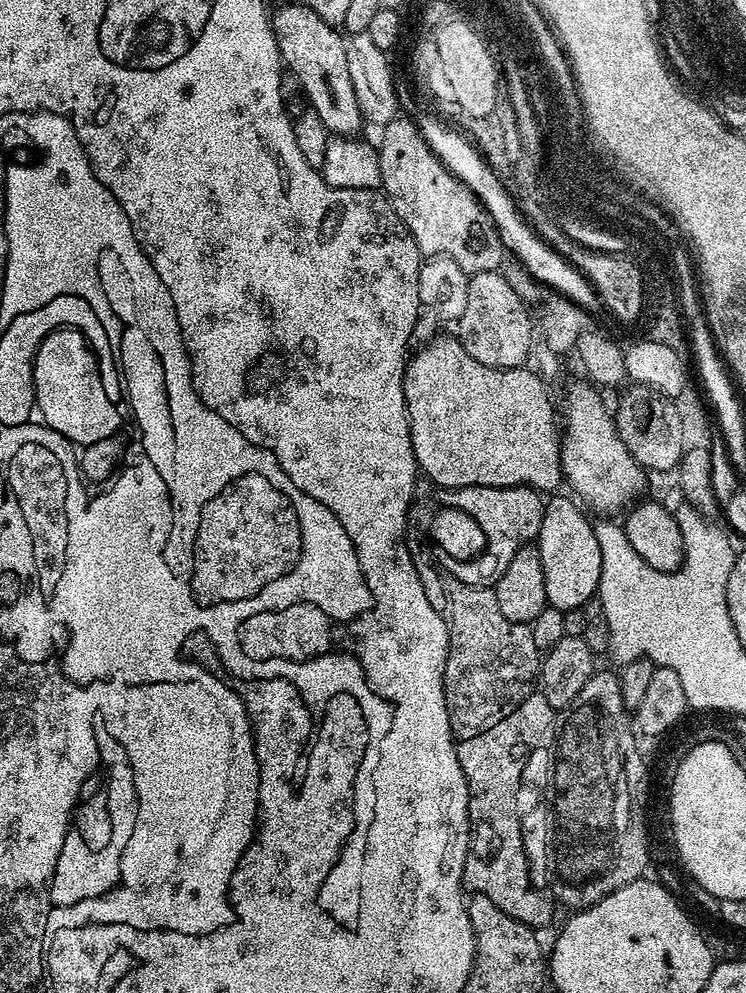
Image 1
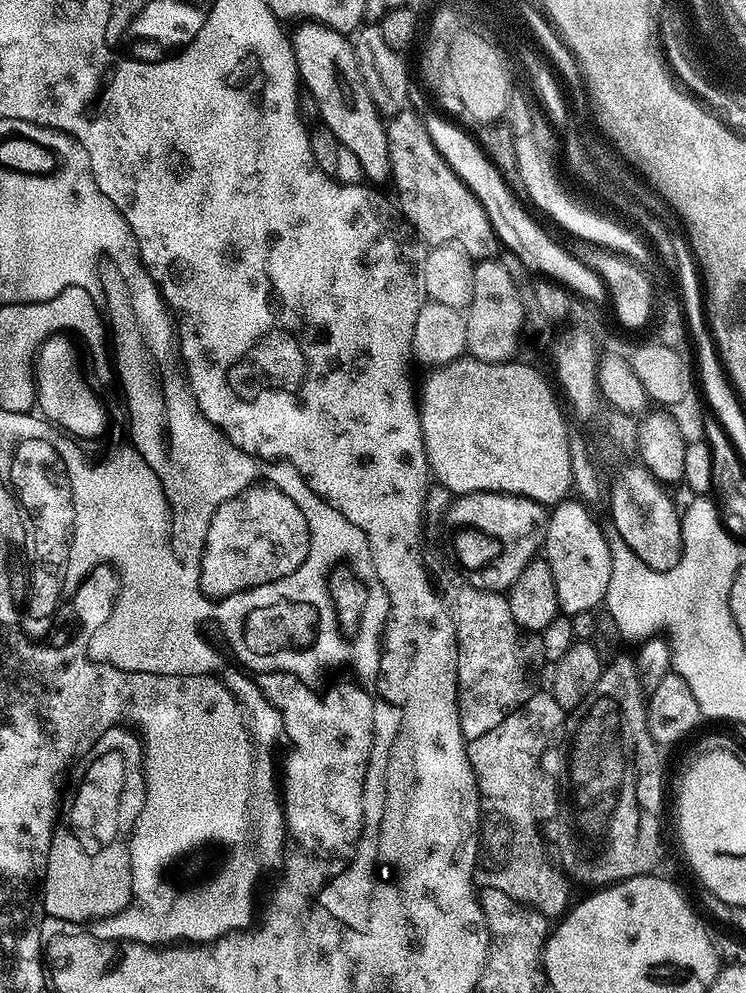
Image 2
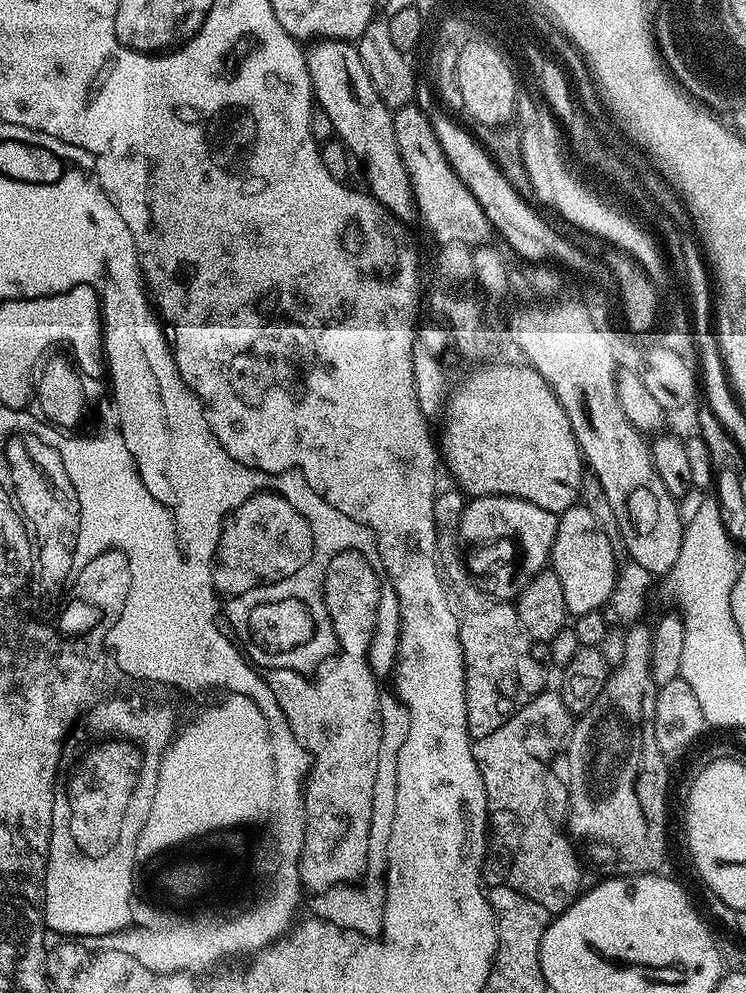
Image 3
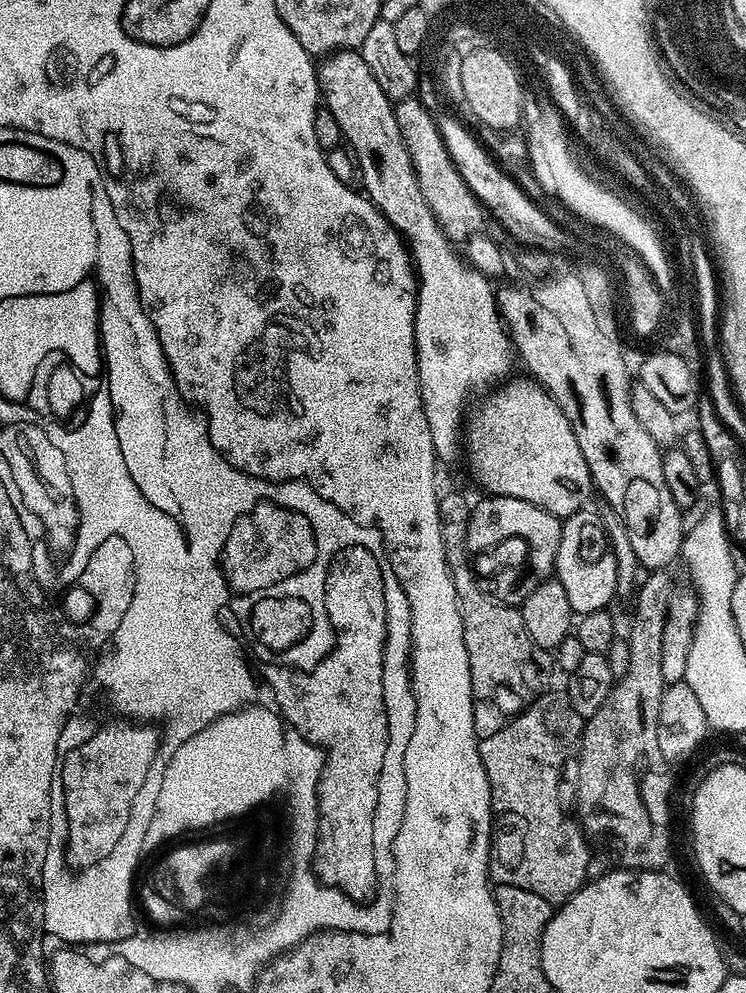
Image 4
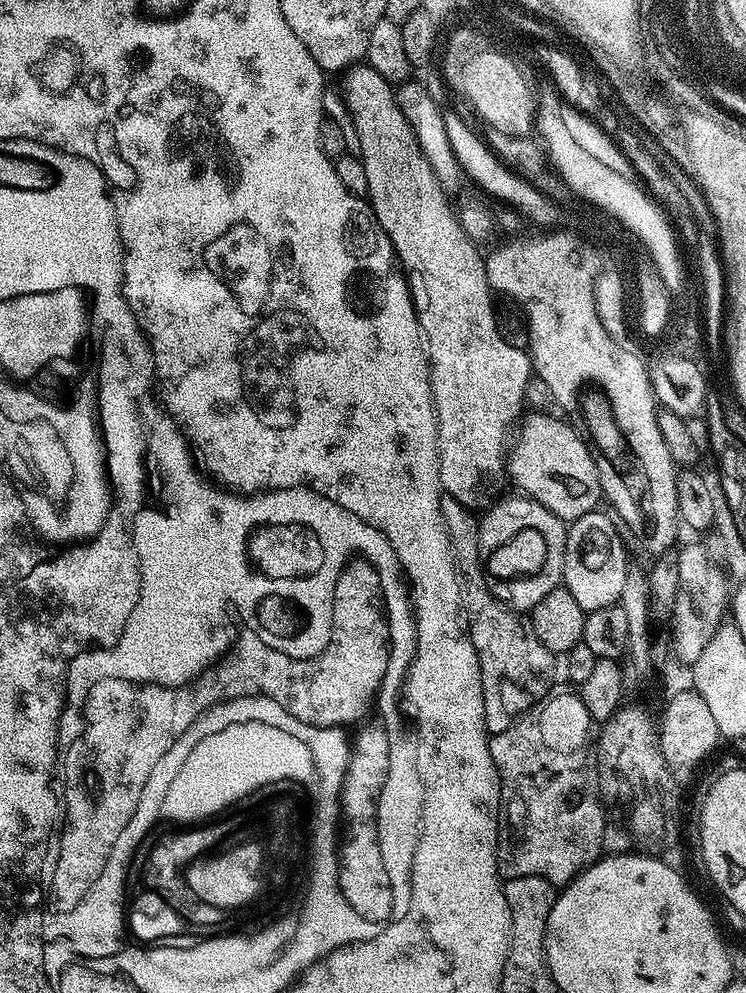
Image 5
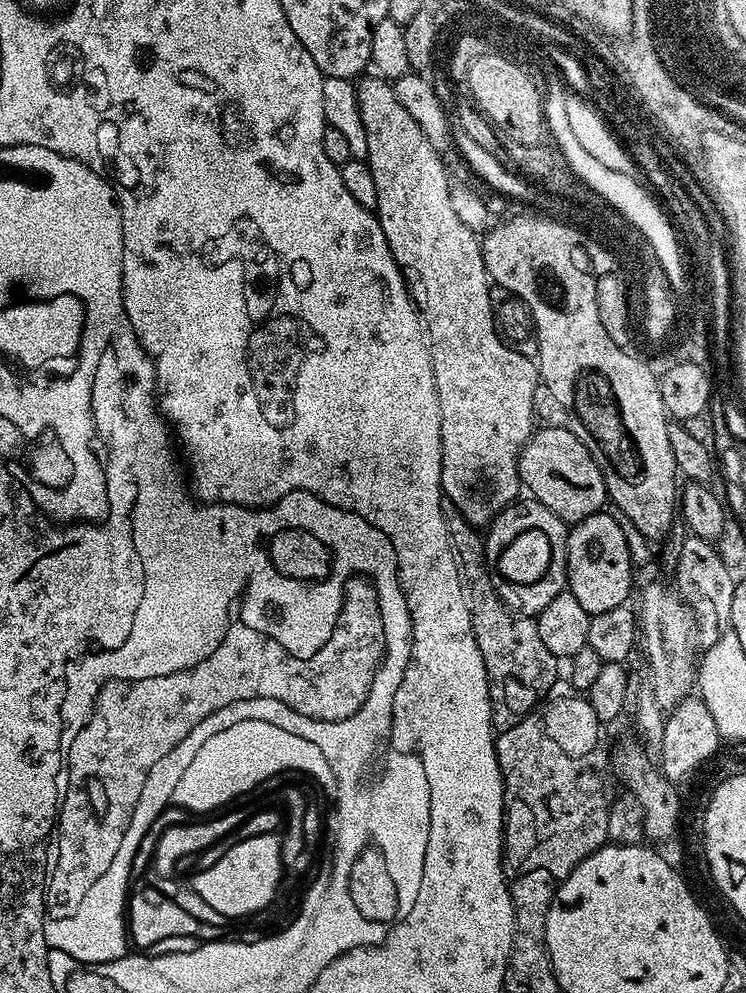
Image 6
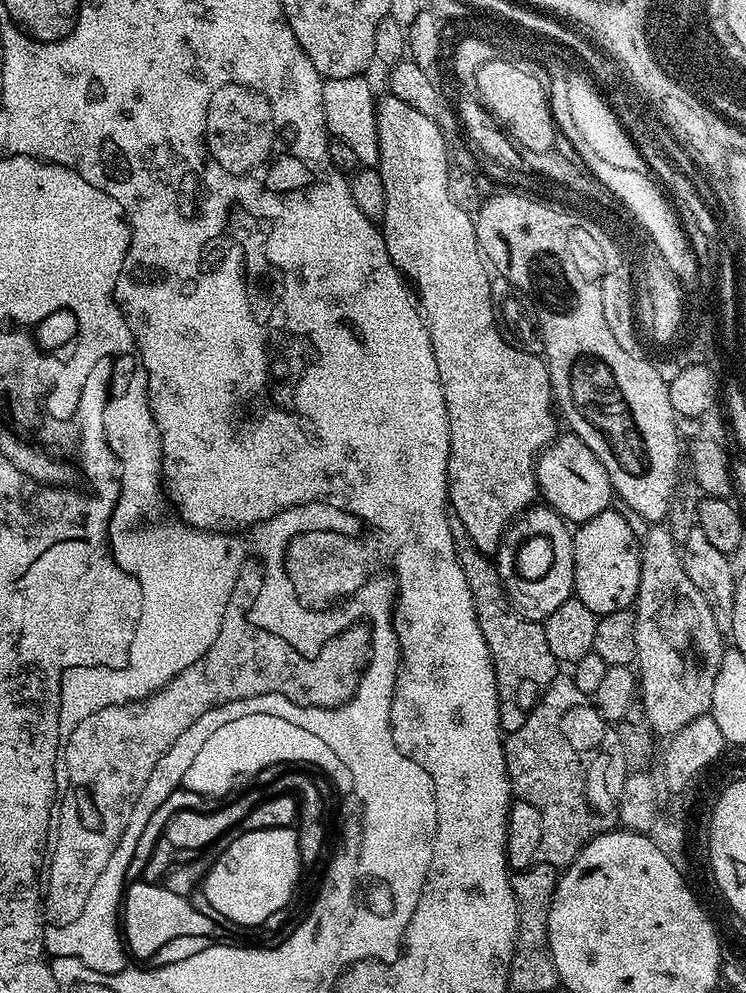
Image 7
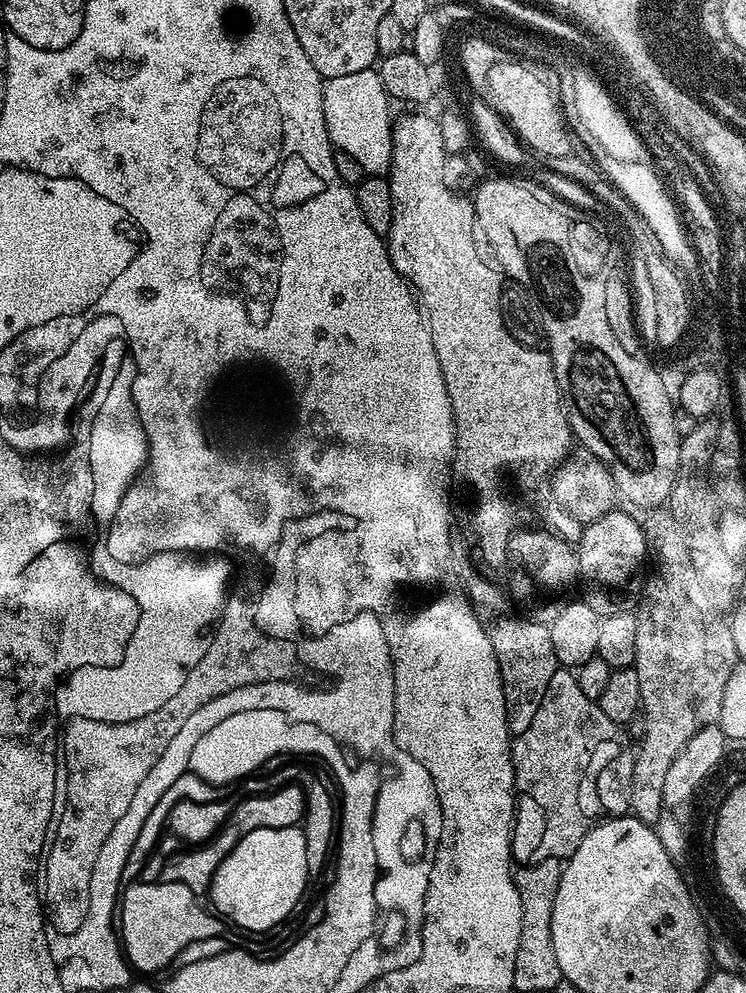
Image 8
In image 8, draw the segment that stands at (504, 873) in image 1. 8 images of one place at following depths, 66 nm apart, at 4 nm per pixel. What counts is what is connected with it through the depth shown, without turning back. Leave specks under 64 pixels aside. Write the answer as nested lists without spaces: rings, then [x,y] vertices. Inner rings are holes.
[[[563,666],[557,667],[552,685],[548,687],[542,706],[538,706],[538,714],[534,714],[534,722],[529,728],[512,742],[512,761],[516,775],[516,790],[519,796],[518,811],[512,825],[512,857],[517,865],[537,864],[546,858],[563,861],[578,850],[578,842],[586,838],[590,830],[588,824],[596,827],[592,820],[596,816],[596,796],[592,796],[592,776],[620,752],[620,744],[630,738],[629,733],[621,725],[610,722],[601,710],[597,701],[586,698],[582,694],[582,686],[578,686],[576,672]]]

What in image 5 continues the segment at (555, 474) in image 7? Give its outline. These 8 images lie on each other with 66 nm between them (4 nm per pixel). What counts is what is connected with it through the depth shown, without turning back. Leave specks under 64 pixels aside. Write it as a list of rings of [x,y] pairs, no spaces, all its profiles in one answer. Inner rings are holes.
[[[532,412],[524,425],[522,420],[520,437],[513,448],[511,445],[506,460],[506,476],[520,487],[517,489],[523,495],[546,506],[559,520],[571,522],[582,518],[582,514],[597,511],[599,504],[596,503],[601,503],[602,493],[596,463],[583,436],[567,419],[556,416]]]

